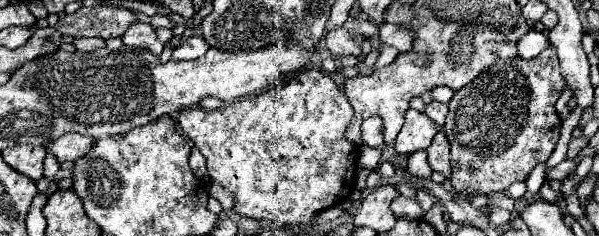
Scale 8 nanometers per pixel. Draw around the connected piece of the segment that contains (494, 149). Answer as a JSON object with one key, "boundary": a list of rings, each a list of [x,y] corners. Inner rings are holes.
{"boundary":[[[550,47],[530,61],[524,61],[520,57],[512,61],[496,61],[494,65],[484,69],[480,77],[476,77],[464,89],[456,91],[450,101],[450,111],[444,125],[444,133],[452,147],[452,175],[448,179],[452,189],[468,197],[478,193],[504,191],[514,181],[526,181],[526,177],[538,163],[548,161],[560,137],[562,121],[554,109],[554,103],[558,101],[564,87],[566,81],[560,73],[556,49]]]}

